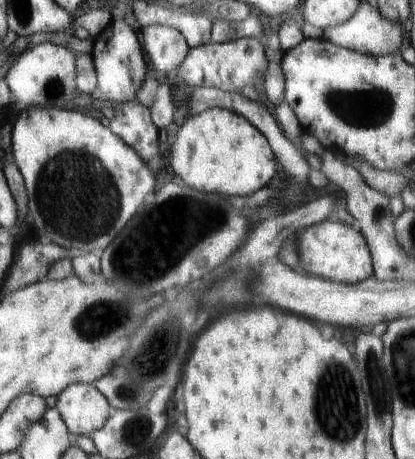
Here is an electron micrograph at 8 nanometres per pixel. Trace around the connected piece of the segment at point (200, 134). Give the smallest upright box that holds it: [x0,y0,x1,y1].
[168,108,276,197]

